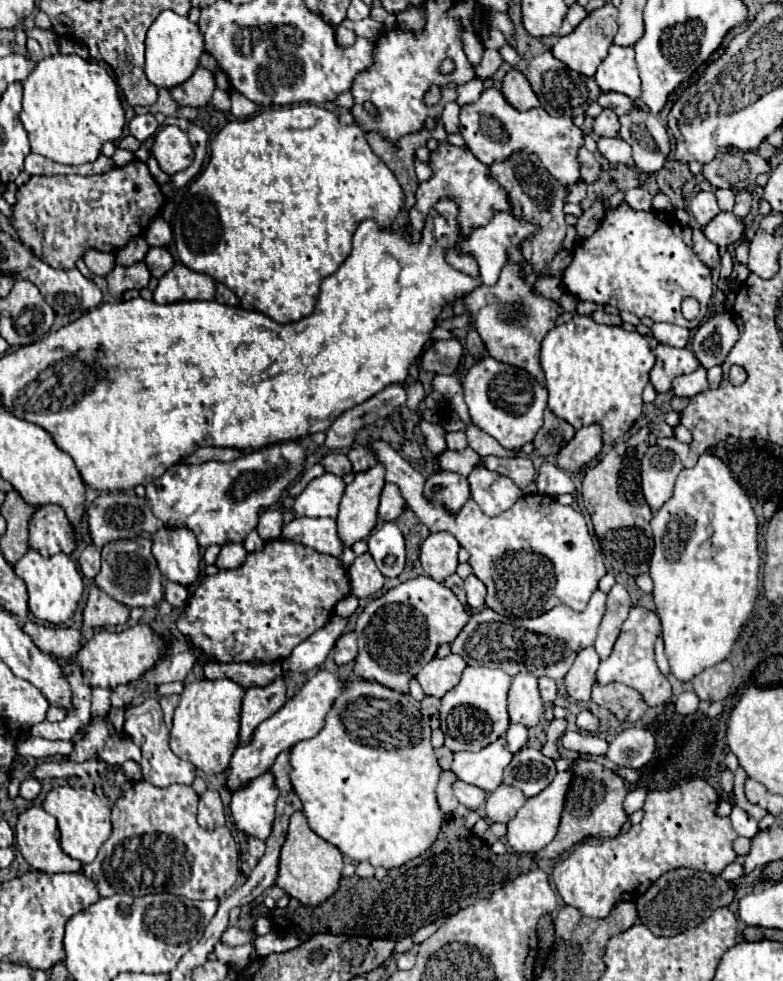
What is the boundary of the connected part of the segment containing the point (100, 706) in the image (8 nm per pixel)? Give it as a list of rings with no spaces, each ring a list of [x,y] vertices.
[[[92,688],[91,713],[98,714],[98,716],[107,716],[111,709],[111,696],[112,690],[110,688]]]

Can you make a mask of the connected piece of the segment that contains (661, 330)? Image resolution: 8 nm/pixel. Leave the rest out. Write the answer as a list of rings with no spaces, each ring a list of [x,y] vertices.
[[[656,322],[652,326],[652,334],[660,344],[668,344],[668,346],[676,346],[676,348],[684,348],[690,340],[690,330],[676,326],[676,324],[666,324],[666,322]]]

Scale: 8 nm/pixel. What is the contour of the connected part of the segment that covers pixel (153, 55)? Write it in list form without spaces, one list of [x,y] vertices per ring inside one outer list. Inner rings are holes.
[[[164,10],[154,20],[154,24],[150,26],[150,30],[146,34],[146,76],[158,88],[174,88],[178,84],[184,84],[194,74],[194,70],[200,64],[202,54],[204,54],[204,36],[202,36],[198,24],[190,22],[186,16],[180,16],[180,14],[172,12],[172,10]]]

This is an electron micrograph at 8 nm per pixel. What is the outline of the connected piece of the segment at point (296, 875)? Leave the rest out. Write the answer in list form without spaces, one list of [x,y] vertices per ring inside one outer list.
[[[296,812],[290,816],[290,828],[286,834],[286,842],[280,850],[280,866],[278,866],[278,878],[276,886],[280,886],[284,892],[288,892],[292,898],[300,900],[308,906],[322,904],[328,896],[334,894],[338,888],[338,882],[342,878],[342,854],[336,846],[316,836],[306,822],[306,816],[302,812]]]

